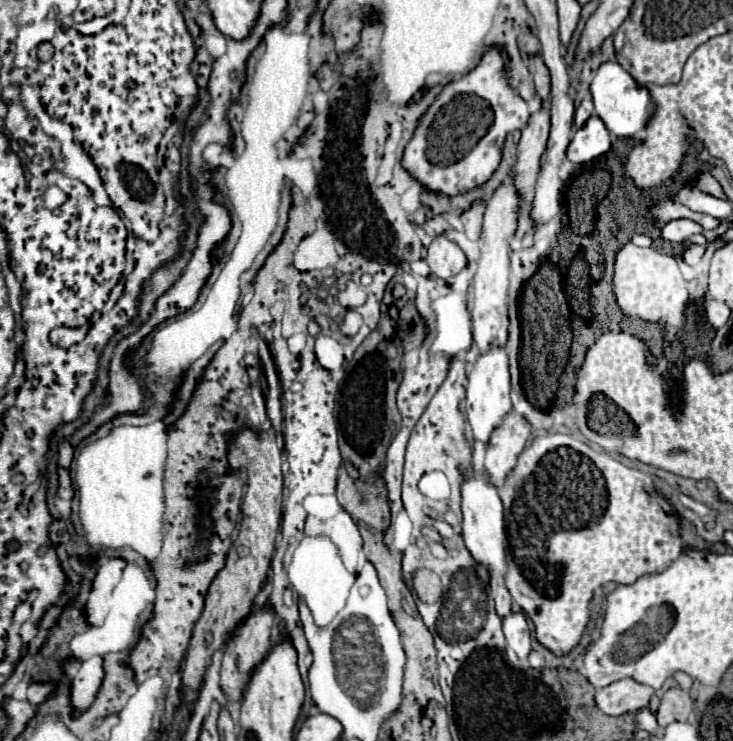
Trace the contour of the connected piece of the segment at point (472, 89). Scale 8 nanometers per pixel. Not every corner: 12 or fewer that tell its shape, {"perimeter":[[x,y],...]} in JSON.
{"perimeter":[[491,47],[421,115],[403,167],[445,197],[499,167],[529,105]]}

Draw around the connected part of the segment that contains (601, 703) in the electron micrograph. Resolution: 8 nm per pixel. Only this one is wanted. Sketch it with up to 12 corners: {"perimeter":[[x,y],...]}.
{"perimeter":[[621,679],[596,692],[607,715],[635,713],[655,689]]}

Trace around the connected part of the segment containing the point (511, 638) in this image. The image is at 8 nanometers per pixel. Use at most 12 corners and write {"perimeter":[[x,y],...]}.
{"perimeter":[[521,611],[503,617],[507,645],[521,657],[531,651],[531,631]]}

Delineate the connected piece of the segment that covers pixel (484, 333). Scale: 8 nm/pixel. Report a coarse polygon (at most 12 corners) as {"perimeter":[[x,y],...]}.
{"perimeter":[[513,177],[487,201],[473,277],[473,339],[507,341]]}

